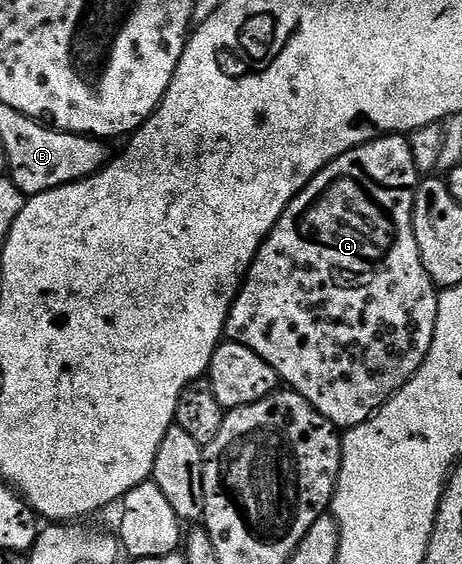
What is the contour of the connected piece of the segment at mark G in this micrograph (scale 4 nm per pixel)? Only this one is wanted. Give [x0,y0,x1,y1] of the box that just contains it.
[226,134,440,428]

